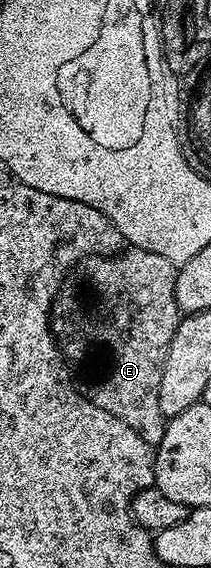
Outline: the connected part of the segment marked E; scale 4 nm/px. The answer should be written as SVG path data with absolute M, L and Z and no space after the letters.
M132 247L108 257L87 257L84 261L77 262L69 270L65 280L61 283L61 290L58 291L53 299L51 310L51 328L54 338L66 362L70 366L77 365L78 374L76 373L76 376L79 378L79 385L85 394L85 398L93 403L95 407L101 407L103 411L107 411L107 415L115 415L115 419L123 419L123 423L127 423L127 427L131 427L148 445L154 447L163 439L163 431L167 424L167 418L165 418L163 411L159 407L159 379L163 375L163 363L167 359L171 339L175 339L175 331L179 327L183 316L181 308L177 305L177 300L175 299L177 271L178 266L172 265L167 259L163 259L163 255L155 255L151 251L143 251Z

